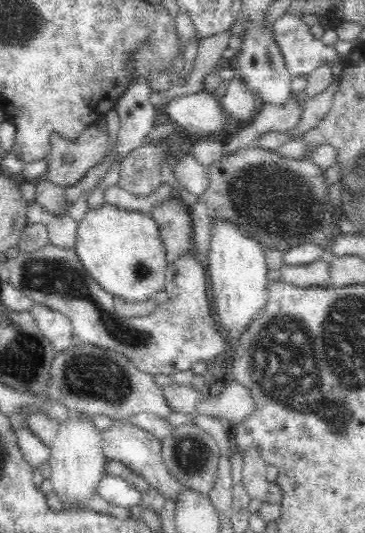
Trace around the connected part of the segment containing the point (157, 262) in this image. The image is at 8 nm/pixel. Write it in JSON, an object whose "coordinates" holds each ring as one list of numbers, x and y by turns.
{"coordinates":[[106,202,96,209,90,209,78,222,74,251,77,260,89,273,95,282,114,297,125,302,143,302,153,299,157,292,164,290,167,263,165,262,165,247,160,237,156,220,141,211,128,211]]}

